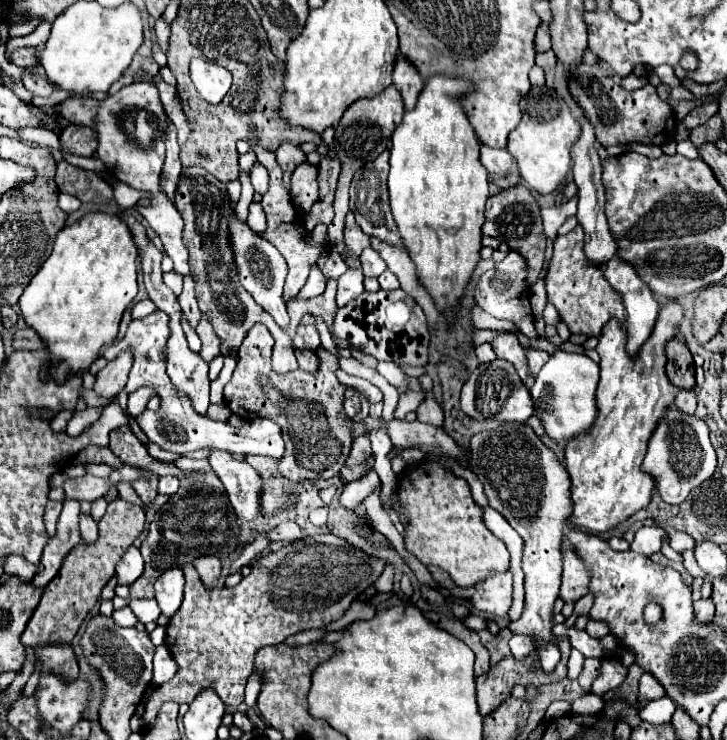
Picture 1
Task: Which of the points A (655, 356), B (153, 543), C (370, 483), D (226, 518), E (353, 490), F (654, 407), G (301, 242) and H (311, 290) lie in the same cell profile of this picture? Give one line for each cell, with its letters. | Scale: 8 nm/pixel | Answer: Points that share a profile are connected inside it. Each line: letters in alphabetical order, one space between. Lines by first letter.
A F
B D
C E
G
H

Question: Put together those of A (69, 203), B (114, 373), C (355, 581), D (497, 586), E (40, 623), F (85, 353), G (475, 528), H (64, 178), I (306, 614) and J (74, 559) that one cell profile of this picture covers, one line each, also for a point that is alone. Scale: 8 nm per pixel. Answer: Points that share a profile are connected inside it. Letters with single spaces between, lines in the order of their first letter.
A
B
C I
D
E J
F
G
H

